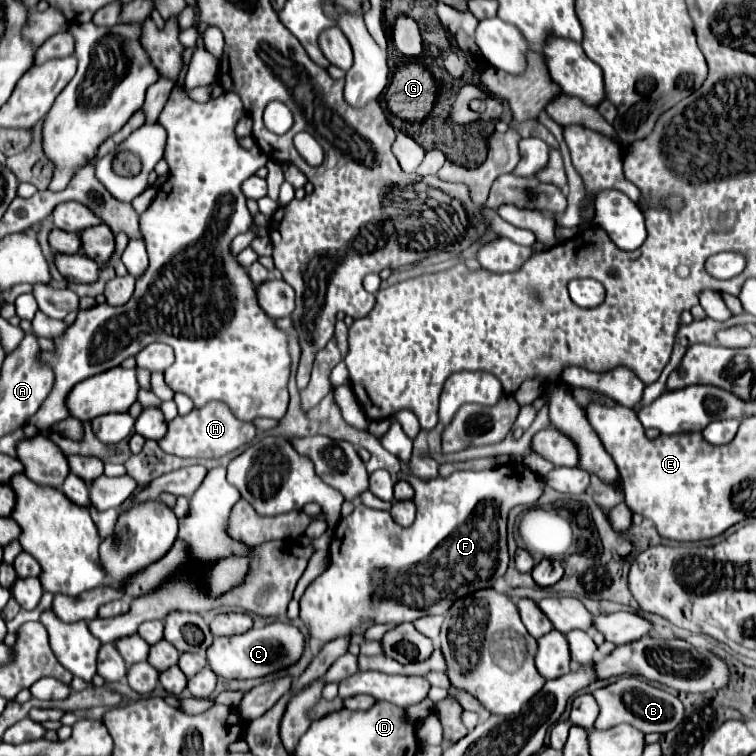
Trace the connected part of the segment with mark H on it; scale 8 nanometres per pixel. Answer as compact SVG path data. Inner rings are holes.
M209 404L205 408L195 408L187 416L177 416L169 422L167 436L159 440L159 446L173 456L179 458L221 458L229 452L247 446L257 436L257 428L253 424L245 424L237 420L225 404Z

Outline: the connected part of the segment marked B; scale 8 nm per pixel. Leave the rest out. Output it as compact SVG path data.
M619 676L615 682L607 684L605 688L595 690L593 698L597 700L599 710L601 710L599 718L595 722L597 730L607 730L607 728L627 722L645 734L649 734L649 732L665 734L683 720L683 704L677 696L673 696L661 688L655 688L635 676Z

